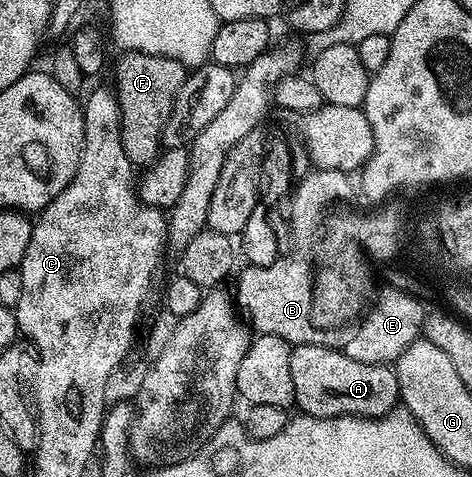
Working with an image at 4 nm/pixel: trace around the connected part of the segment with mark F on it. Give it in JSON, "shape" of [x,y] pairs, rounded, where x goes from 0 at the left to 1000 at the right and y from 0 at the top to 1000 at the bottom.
{"shape":[[[307,109],[252,111],[246,126],[246,180],[242,195],[254,224],[254,287],[258,306],[284,348],[311,348],[339,325],[339,275],[347,249],[364,229],[364,208],[386,180],[394,157],[390,136],[350,117]]]}

